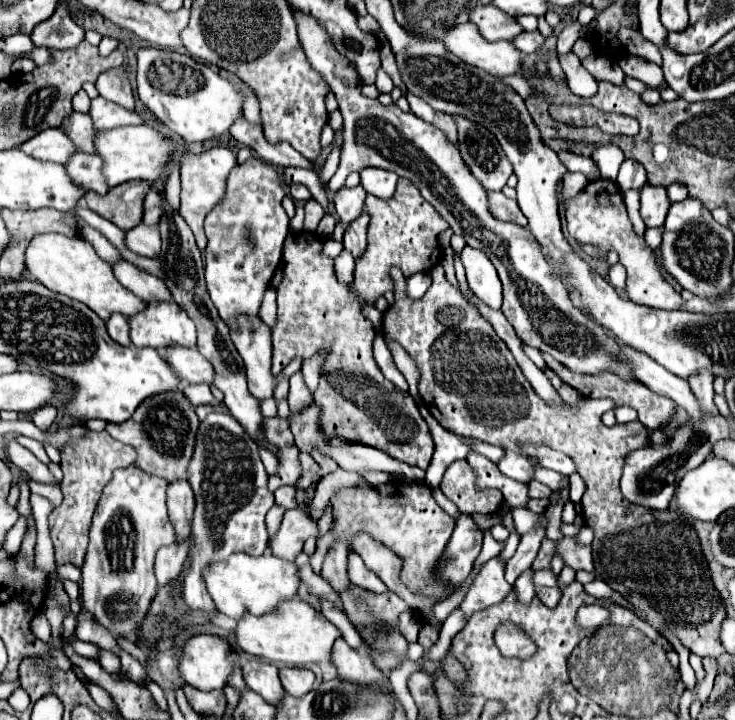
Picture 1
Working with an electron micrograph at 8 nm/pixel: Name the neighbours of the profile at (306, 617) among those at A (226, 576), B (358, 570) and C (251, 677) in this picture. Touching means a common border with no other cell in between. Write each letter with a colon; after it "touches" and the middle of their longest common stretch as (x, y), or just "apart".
A: touches (264, 613)
B: apart
C: touches (260, 659)

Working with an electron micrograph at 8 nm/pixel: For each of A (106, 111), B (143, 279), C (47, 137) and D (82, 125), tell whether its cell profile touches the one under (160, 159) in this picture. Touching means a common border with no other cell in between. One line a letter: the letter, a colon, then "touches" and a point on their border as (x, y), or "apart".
A: touches (121, 126)
B: apart
C: apart
D: touches (93, 142)

